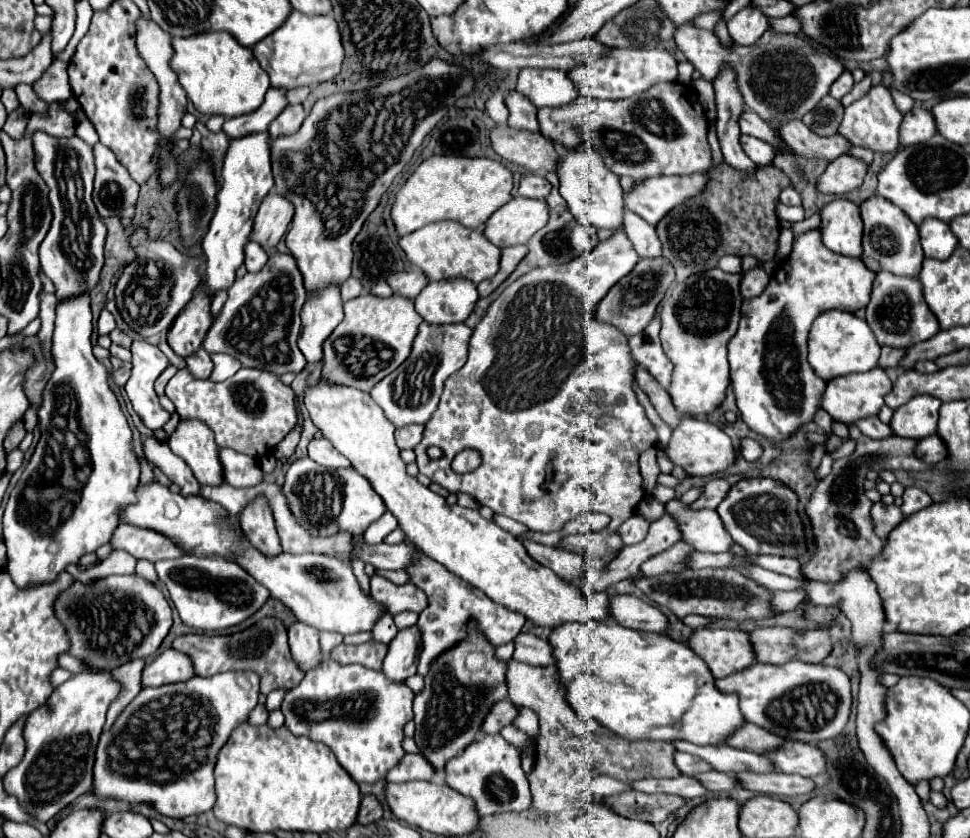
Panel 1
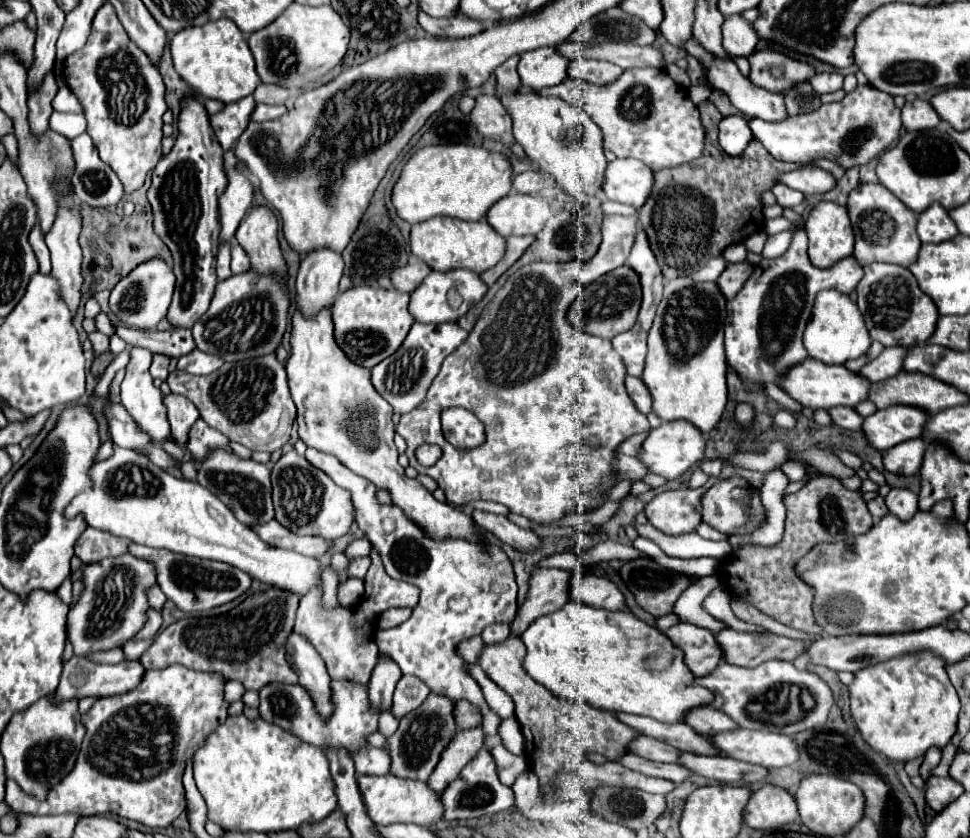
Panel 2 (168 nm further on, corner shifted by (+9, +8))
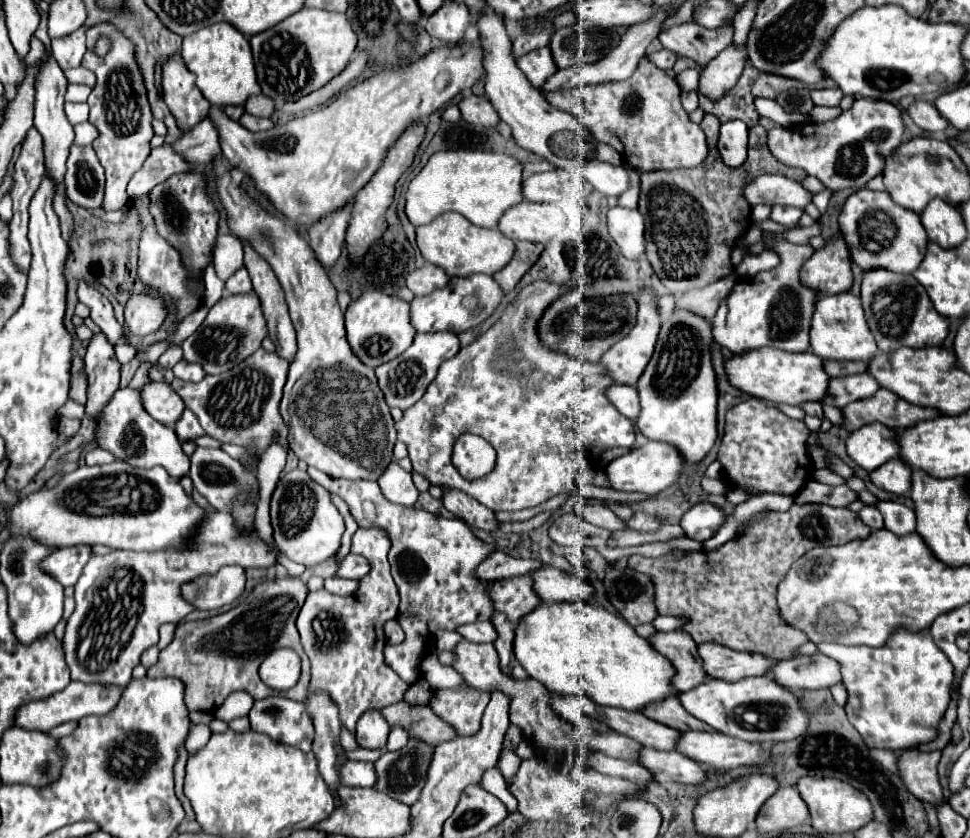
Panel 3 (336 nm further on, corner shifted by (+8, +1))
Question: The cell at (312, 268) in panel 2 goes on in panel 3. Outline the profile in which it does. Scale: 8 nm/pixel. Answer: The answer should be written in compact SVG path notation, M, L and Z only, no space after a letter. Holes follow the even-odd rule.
M349 201L341 209L315 221L309 229L309 245L325 269L329 269L341 255L345 229L347 229L349 217L351 217L351 207L353 207L353 203Z

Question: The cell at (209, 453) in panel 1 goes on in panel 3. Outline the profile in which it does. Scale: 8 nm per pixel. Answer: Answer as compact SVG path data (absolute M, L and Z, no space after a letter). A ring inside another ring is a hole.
M149 381L139 389L139 393L147 413L163 425L173 425L173 421L179 419L179 413L185 409L181 397L165 381Z

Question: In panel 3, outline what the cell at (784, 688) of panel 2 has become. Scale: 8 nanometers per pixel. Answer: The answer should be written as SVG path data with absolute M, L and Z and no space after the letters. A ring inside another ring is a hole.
M767 675L747 677L735 683L705 679L695 689L681 693L679 701L693 717L701 719L711 729L743 741L791 741L805 733L809 721L809 713L799 705L797 697L789 689L775 685Z

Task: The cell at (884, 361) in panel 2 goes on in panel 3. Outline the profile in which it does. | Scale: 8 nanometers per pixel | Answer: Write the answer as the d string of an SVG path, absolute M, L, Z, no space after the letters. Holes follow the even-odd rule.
M867 373L847 375L847 377L831 377L823 403L835 405L835 407L845 407L851 401L859 401L859 399L873 395L877 389L879 389L879 383Z

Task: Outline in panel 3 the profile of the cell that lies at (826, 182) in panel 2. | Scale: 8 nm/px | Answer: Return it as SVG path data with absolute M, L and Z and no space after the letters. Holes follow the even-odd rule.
M761 175L755 181L749 181L743 189L743 197L751 207L763 205L789 205L805 209L811 203L811 193L805 191L797 181L783 175Z

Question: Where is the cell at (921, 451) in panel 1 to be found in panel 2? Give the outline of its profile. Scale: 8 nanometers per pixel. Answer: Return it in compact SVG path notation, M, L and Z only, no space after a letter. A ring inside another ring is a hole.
M922 438L906 440L884 452L884 468L894 474L916 474L922 466L926 442Z

